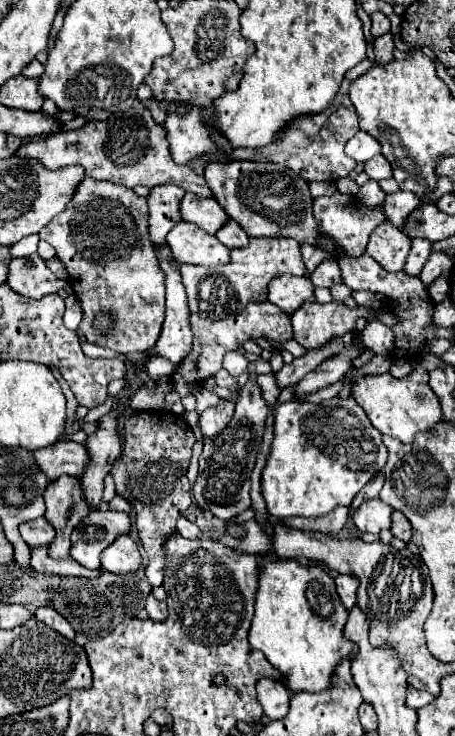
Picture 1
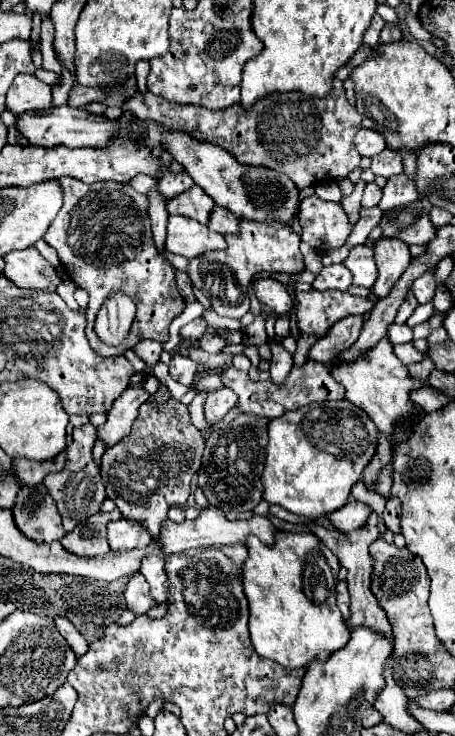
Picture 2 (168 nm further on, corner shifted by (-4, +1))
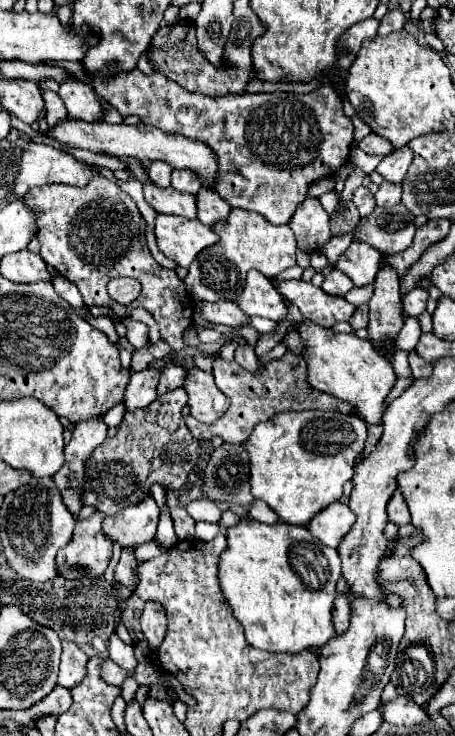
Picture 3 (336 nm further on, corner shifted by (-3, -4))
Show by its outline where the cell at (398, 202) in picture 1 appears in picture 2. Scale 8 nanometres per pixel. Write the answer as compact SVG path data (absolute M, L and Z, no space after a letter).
M399 174L387 180L379 206L381 210L391 210L391 208L415 202L415 200L417 200L417 190L413 182L405 174Z

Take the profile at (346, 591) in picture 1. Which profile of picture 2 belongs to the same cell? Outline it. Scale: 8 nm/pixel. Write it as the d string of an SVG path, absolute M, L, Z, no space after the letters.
M339 582L339 584L337 584L337 606L339 606L343 618L349 620L351 612L349 612L349 592L347 592L347 582Z

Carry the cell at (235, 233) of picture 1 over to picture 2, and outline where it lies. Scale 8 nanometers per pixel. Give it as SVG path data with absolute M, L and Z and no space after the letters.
M213 206L213 212L209 216L209 228L219 234L237 234L239 232L239 218L233 216L227 208Z

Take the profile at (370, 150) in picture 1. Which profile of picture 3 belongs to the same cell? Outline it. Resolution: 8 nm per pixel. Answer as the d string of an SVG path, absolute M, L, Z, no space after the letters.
M370 133L368 137L364 137L364 139L358 143L358 147L360 147L364 153L372 153L372 155L380 155L380 157L392 153L392 149L394 149L392 145L388 145L388 141L384 141L384 137L374 135L374 133Z

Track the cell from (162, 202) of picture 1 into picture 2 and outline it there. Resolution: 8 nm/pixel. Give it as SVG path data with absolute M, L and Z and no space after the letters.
M165 172L161 178L159 178L159 184L157 184L157 190L169 200L185 190L189 190L193 186L193 178L187 174L187 172L179 172L179 174L173 174L173 172Z

